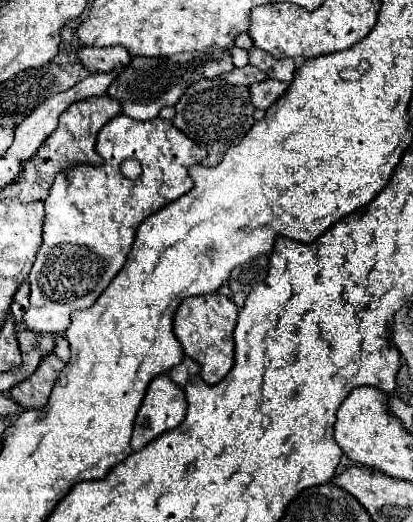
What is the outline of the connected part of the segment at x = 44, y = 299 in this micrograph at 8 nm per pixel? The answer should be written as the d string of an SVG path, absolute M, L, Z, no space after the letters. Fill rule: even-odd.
M115 116L109 120L99 136L97 136L97 152L105 162L101 166L87 166L79 164L65 172L61 172L55 178L55 184L51 186L51 192L45 200L45 226L43 226L43 242L37 252L37 260L29 274L31 284L31 306L25 312L23 324L35 332L53 332L63 334L69 326L69 316L73 310L89 308L101 292L109 286L109 282L117 276L117 272L123 268L127 254L133 246L133 236L137 226L169 202L177 200L185 192L193 188L193 180L187 174L187 168L191 164L199 164L207 152L201 150L193 140L189 140L185 134L181 134L173 124L163 122L161 118L137 122L127 116ZM125 158L135 158L141 162L143 174L137 180L127 180L119 172L119 164Z

